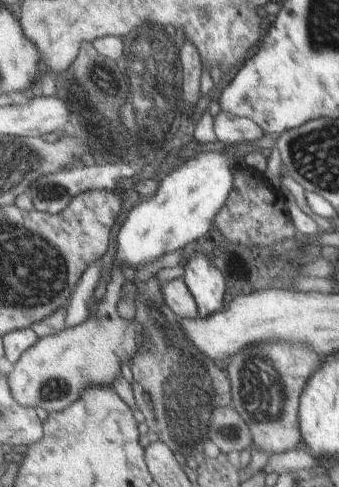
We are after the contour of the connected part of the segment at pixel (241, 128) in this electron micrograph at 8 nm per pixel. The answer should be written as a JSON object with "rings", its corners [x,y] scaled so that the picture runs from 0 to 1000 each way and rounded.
{"rings":[[[646,226],[640,238],[625,244],[625,263],[637,285],[661,296],[723,294],[723,290],[758,290],[779,269],[755,259],[746,248],[708,242],[678,232]]]}

